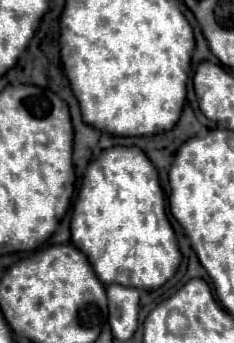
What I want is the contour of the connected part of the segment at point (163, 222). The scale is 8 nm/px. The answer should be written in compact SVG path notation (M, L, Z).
M111 147L93 159L83 175L83 183L77 195L77 203L71 219L71 243L85 253L87 261L95 269L103 285L131 285L135 289L153 291L167 283L181 265L181 253L177 247L175 231L165 213L165 197L159 185L155 165L139 147Z

